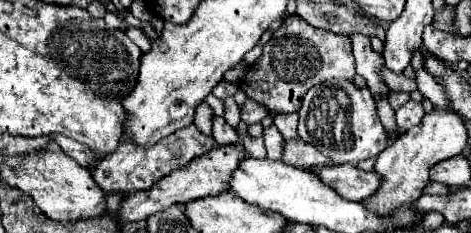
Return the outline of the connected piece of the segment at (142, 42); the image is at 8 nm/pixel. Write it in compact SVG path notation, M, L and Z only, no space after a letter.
M130 26L130 28L128 28L128 36L134 40L134 44L140 48L142 54L146 53L146 50L150 48L150 40L148 40L138 28L132 28L132 26Z

